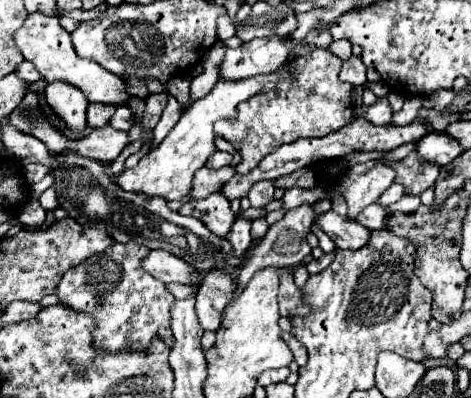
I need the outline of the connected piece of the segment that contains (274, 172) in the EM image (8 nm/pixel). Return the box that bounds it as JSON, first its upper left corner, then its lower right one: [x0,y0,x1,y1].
[222,116,430,200]

